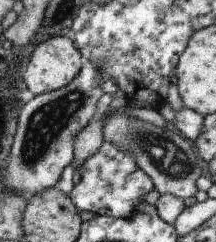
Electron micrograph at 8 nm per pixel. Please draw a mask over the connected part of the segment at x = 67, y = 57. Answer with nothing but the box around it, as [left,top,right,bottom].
[23,34,86,96]

